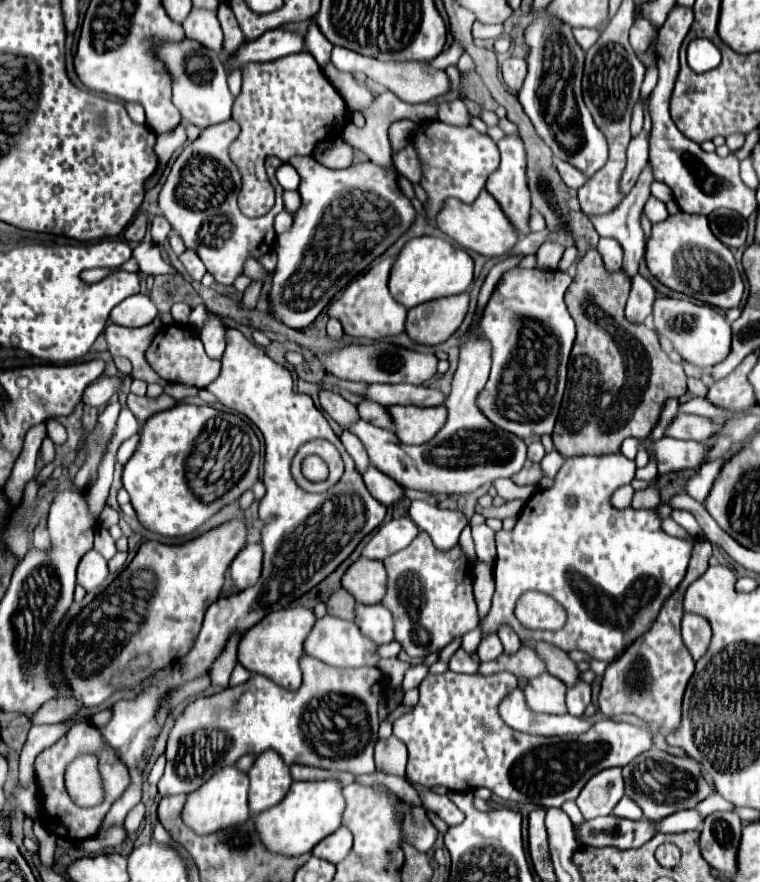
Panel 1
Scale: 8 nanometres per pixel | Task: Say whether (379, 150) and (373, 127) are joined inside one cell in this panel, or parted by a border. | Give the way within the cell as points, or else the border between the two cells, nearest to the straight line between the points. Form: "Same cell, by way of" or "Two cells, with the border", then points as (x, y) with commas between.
Same cell, by way of (373, 139)

